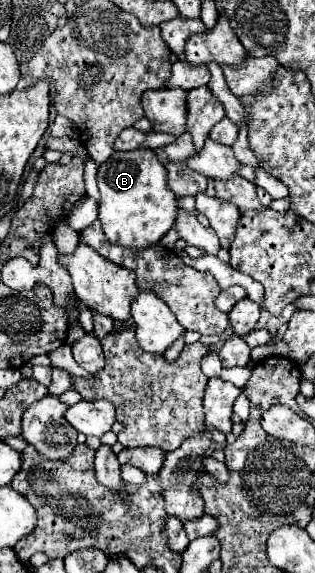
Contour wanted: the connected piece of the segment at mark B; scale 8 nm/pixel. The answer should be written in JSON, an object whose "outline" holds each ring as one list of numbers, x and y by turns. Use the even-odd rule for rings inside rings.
{"outline":[[152,150,114,152,98,166,98,190,102,196,98,220,112,244,138,250,150,248,176,220,178,206,174,192,168,188,168,172]]}

